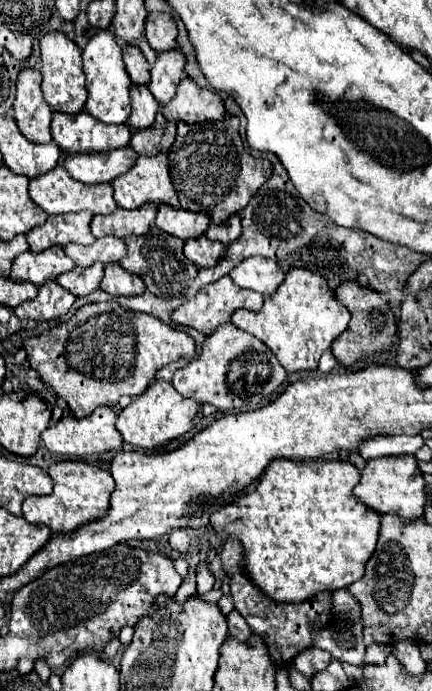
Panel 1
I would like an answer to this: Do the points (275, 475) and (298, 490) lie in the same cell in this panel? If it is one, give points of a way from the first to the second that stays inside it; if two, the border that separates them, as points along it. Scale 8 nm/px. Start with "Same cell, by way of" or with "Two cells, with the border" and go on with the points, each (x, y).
Same cell, by way of (288, 485)

